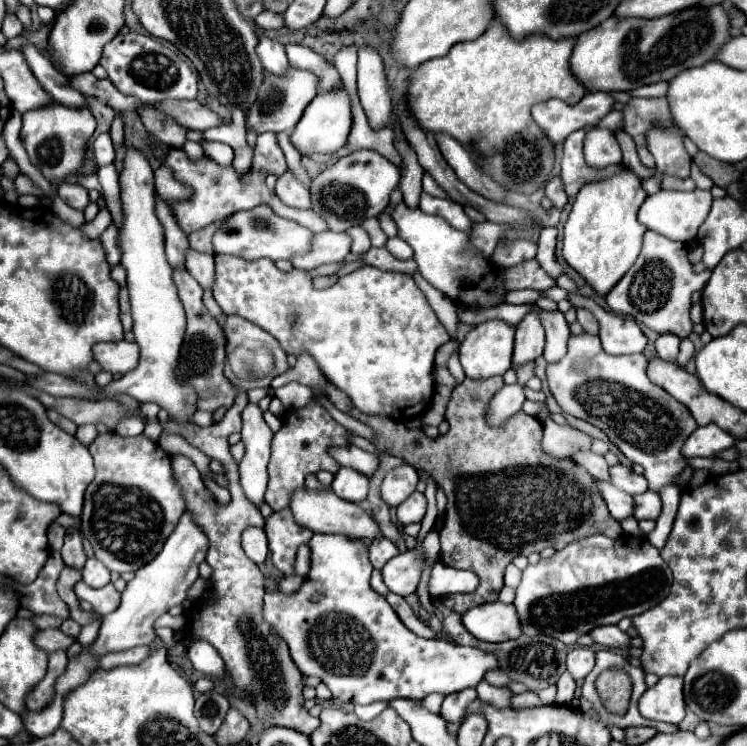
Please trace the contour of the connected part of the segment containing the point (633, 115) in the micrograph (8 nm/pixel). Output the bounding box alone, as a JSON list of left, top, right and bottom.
[621,98,673,168]

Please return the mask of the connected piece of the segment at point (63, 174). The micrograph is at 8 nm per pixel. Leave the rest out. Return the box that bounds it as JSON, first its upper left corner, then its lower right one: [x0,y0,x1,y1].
[21,102,95,184]

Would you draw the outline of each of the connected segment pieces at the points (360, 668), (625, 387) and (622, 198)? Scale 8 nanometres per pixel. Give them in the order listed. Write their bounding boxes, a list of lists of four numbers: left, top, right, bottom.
[[263,534,497,704],[547,334,697,492],[563,166,647,296]]

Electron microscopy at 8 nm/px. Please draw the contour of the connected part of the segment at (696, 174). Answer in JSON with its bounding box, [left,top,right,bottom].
[691,162,713,190]

